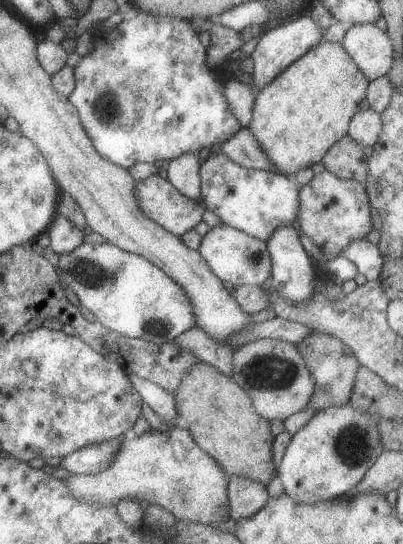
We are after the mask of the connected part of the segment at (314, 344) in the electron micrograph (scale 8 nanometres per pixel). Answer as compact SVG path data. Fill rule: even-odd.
M311 332L300 339L295 347L304 357L309 375L314 381L314 390L306 407L324 410L331 406L340 406L349 402L355 374L360 366L356 357L342 341L331 334Z

